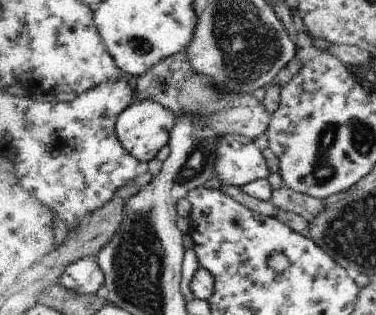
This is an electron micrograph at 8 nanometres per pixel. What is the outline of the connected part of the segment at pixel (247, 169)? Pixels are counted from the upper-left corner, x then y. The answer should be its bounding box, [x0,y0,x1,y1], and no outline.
[215,134,269,187]

